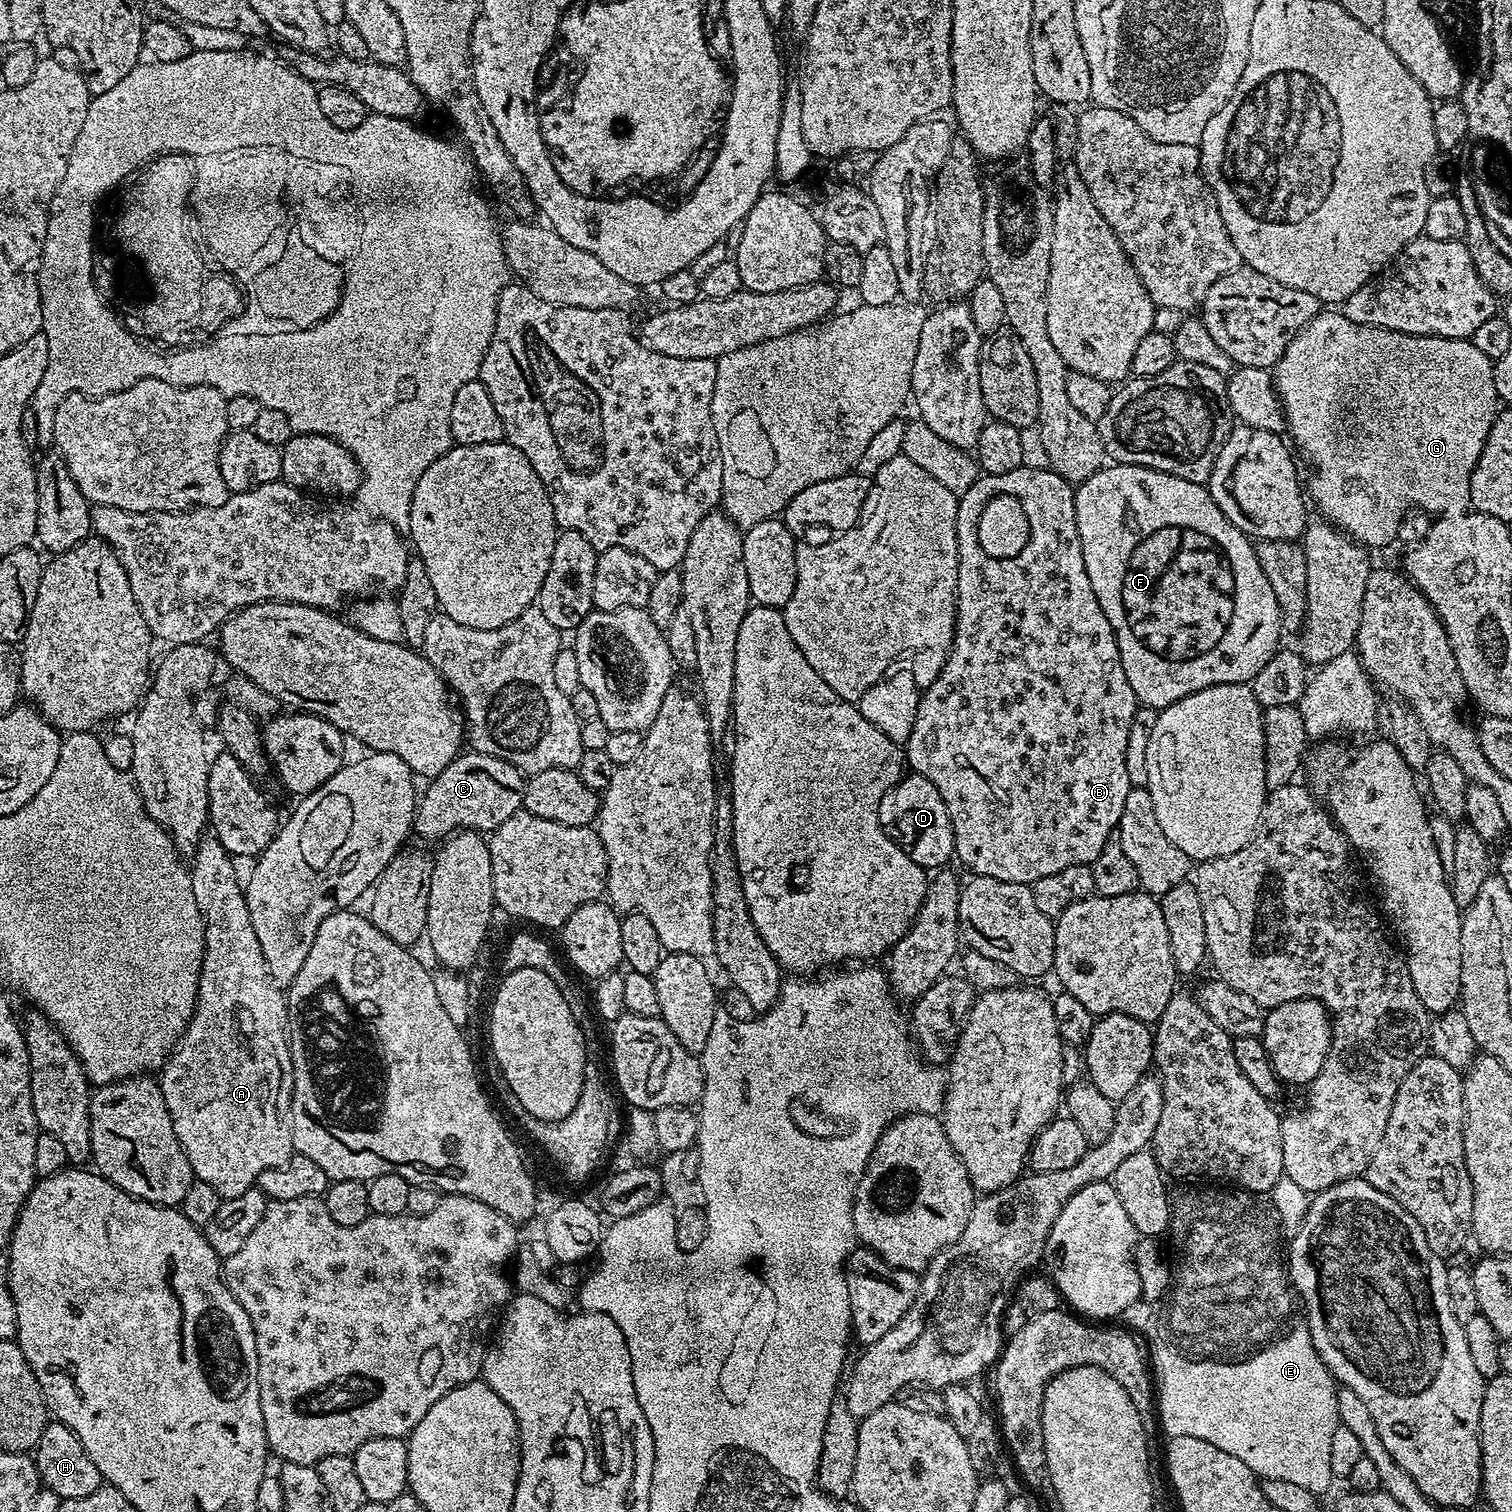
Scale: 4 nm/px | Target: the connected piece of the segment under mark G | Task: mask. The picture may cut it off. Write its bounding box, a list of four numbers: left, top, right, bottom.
[1274,310,1498,550]

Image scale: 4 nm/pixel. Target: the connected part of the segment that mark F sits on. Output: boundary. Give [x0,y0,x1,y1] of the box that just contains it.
[1074,463,1282,710]

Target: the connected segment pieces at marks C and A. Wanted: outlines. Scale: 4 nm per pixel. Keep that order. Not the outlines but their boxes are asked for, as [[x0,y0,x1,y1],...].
[[414,750,525,842],[158,834,294,1201]]

